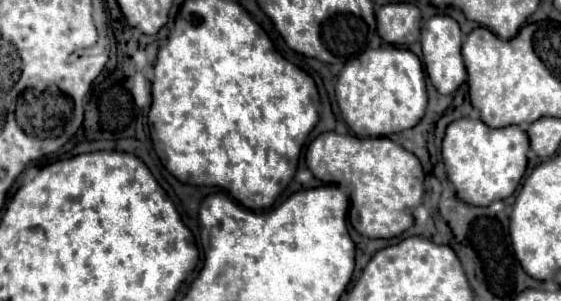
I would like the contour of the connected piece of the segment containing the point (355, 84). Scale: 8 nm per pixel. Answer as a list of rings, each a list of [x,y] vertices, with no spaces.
[[[380,46],[350,60],[336,82],[336,100],[350,130],[360,138],[388,136],[420,122],[426,110],[422,62],[408,48]]]

